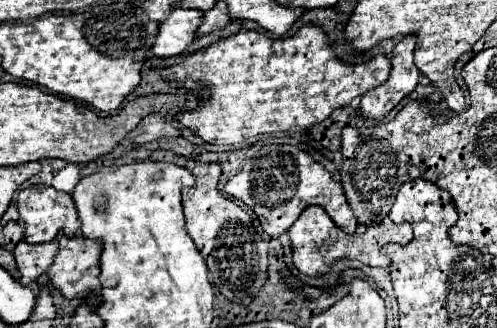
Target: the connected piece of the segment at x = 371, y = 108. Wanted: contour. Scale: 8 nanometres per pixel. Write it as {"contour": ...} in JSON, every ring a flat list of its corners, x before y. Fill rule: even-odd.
{"contour":[[404,36,394,46,390,58,392,70,388,80,382,86,366,92,360,100,356,112,362,118,374,118,374,120,386,118,390,110,398,106,416,88,420,72,414,68,414,44,416,44,414,36]]}

